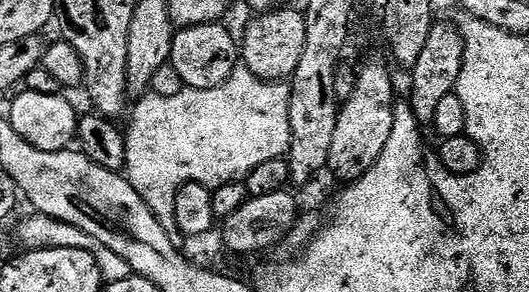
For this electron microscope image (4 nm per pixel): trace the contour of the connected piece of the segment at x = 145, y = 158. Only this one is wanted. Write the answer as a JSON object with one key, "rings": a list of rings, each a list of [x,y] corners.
{"rings":[[[238,65],[218,87],[190,87],[173,97],[146,93],[136,100],[133,120],[125,131],[127,161],[123,168],[129,184],[143,197],[143,201],[155,213],[159,225],[170,233],[178,230],[175,221],[175,197],[184,183],[202,183],[210,189],[224,183],[244,180],[263,161],[288,156],[291,145],[291,121],[289,120],[289,88],[285,81],[261,79],[244,65]]]}

